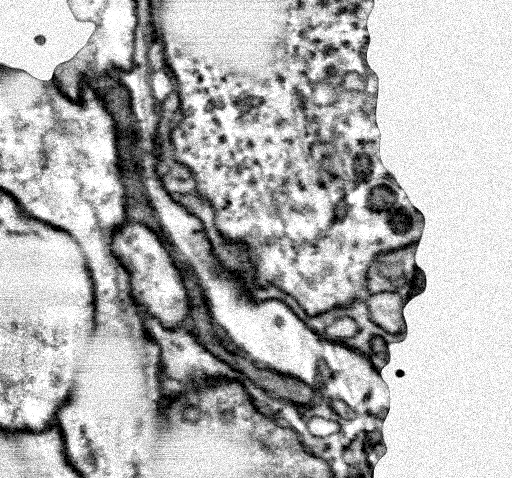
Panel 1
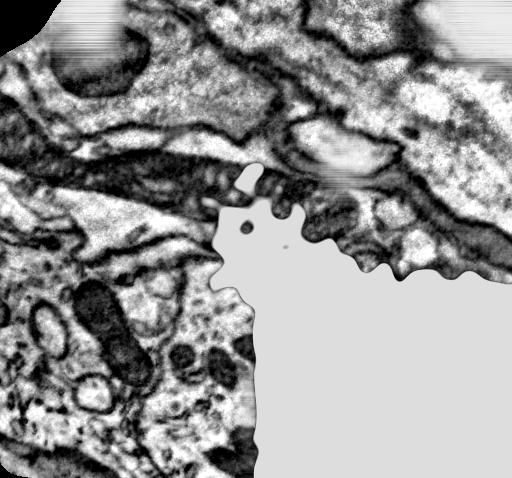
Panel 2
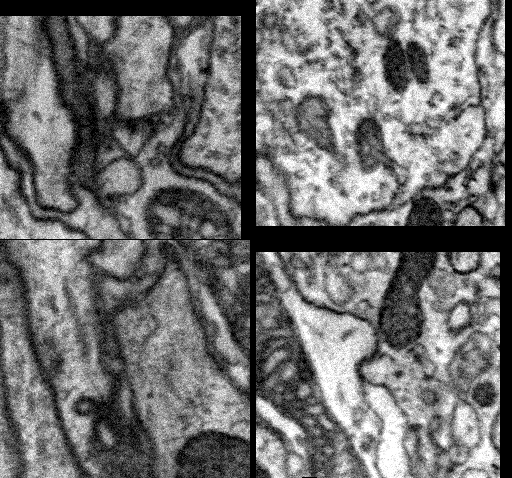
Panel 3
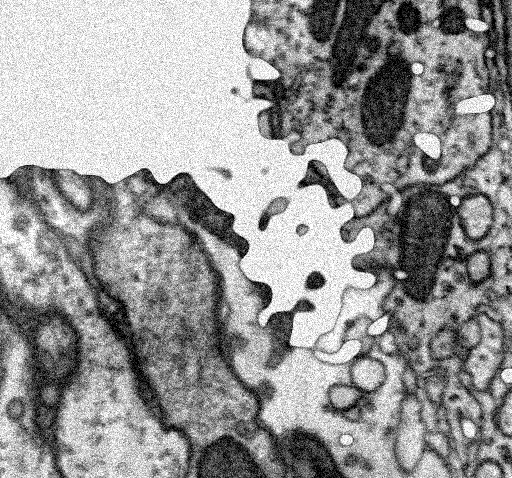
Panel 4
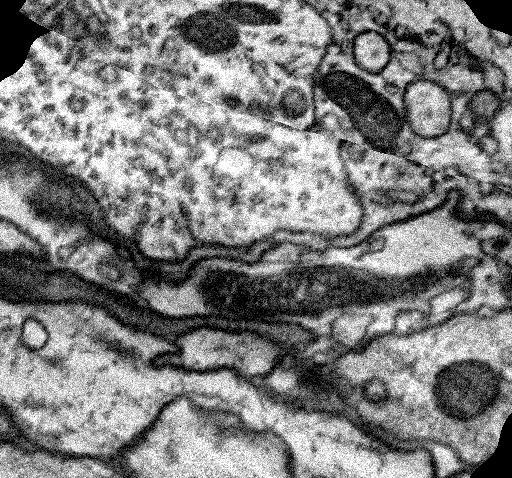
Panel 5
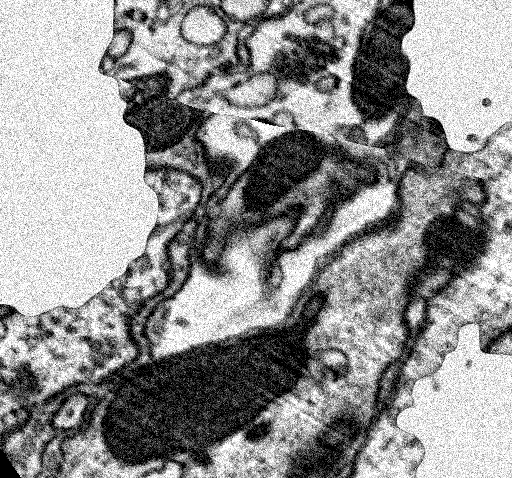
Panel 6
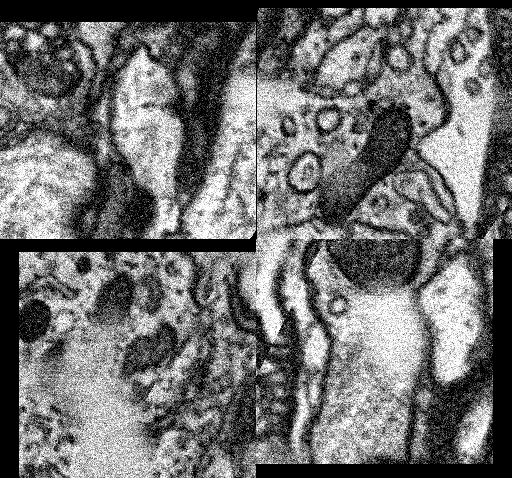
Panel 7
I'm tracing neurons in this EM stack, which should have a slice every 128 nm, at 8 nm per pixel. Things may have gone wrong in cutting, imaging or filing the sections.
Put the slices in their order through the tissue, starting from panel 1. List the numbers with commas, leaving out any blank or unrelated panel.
1, 5, 2, 3, 7, 4, 6

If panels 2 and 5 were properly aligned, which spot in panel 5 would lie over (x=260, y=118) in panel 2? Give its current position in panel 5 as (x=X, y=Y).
(x=294, y=365)

